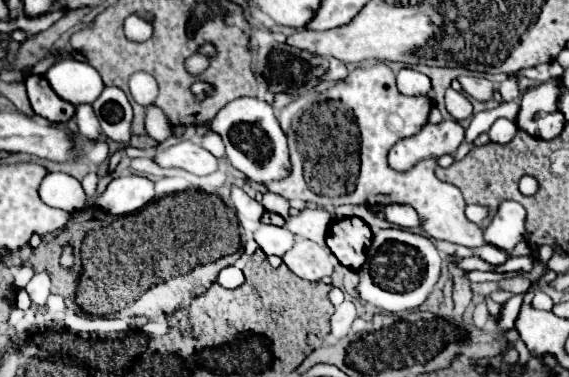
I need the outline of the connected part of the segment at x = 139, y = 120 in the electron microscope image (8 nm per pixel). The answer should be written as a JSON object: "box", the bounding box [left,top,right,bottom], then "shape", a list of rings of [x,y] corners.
{"box":[131,98,145,136],"shape":[[[131,98],[131,106],[133,106],[131,130],[133,130],[133,134],[141,136],[141,134],[145,134],[145,106],[139,106],[133,98]]]}

